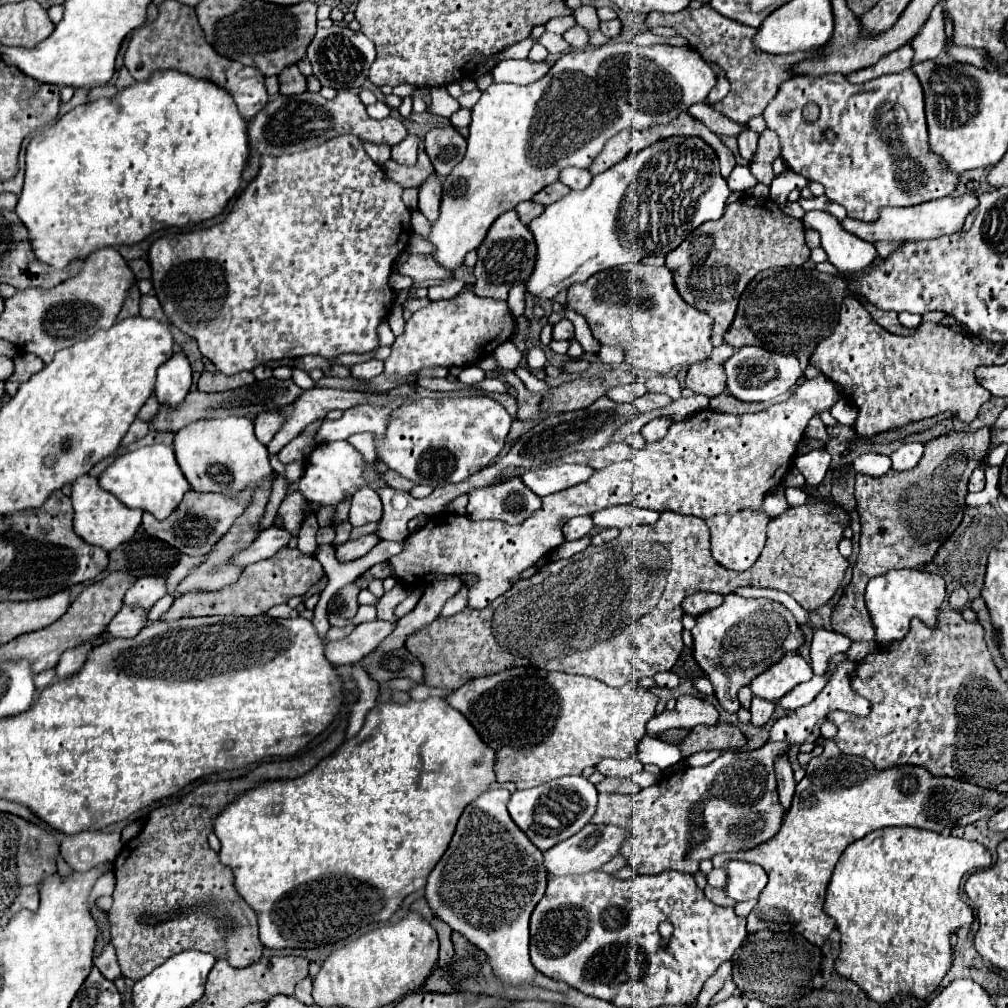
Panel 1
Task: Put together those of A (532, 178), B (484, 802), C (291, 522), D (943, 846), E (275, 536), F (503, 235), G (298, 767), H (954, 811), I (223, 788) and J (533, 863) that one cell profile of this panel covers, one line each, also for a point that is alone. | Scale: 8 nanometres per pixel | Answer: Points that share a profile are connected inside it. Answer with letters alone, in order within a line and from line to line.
A
B J
C
D
E
F
G I
H

